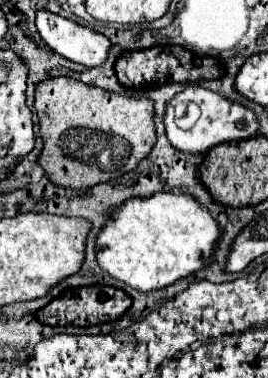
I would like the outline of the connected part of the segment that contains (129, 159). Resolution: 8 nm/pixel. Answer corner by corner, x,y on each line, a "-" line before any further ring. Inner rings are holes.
53,77
37,83
35,111
43,137
39,165
57,187
83,189
111,181
137,167
155,145
153,101
89,87
73,77

